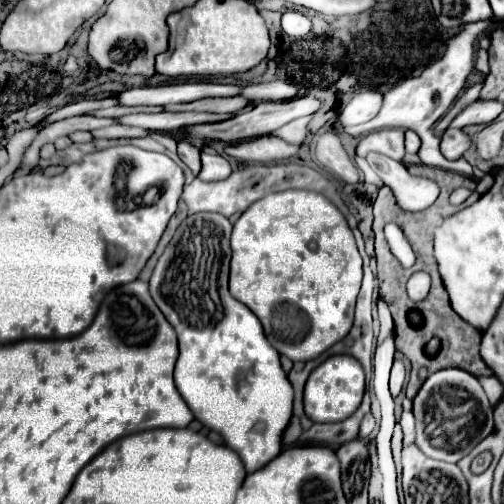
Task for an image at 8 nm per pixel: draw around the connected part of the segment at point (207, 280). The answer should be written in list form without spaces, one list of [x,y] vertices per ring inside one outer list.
[[[195,213],[189,215],[175,231],[171,243],[159,257],[149,279],[149,291],[173,325],[179,337],[179,359],[175,365],[175,385],[193,411],[195,419],[213,431],[219,431],[227,447],[239,453],[247,473],[265,467],[283,449],[281,435],[291,419],[293,387],[281,367],[281,355],[265,341],[261,323],[253,317],[251,309],[229,293],[229,263],[231,263],[231,231],[233,223],[221,213]]]

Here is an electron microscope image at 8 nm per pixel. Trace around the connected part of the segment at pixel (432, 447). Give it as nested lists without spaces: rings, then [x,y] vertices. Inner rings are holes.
[[[443,369],[433,373],[413,401],[413,415],[417,419],[417,447],[431,459],[457,463],[479,441],[493,431],[493,407],[479,385],[477,377],[463,369]],[[443,405],[443,409],[439,409]],[[445,415],[461,415],[445,419]]]

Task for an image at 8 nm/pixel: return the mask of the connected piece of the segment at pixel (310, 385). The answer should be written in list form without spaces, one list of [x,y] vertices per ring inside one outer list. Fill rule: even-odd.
[[[333,355],[321,363],[305,385],[305,413],[313,423],[333,423],[349,417],[361,405],[365,391],[365,375],[361,363],[349,355]]]

